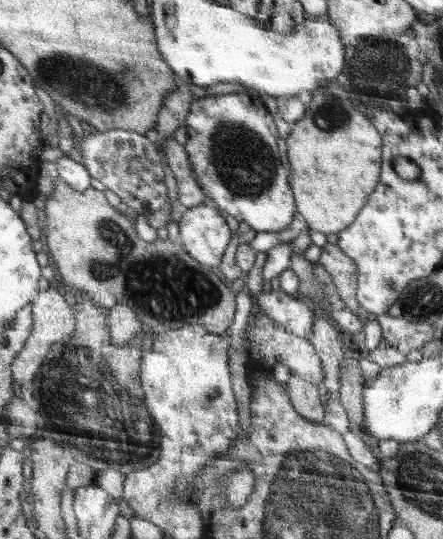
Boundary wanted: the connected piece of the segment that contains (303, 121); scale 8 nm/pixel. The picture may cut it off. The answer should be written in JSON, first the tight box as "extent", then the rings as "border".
{"extent":[286,90,380,235],"border":[[[326,90],[312,94],[304,115],[291,124],[291,130],[286,141],[287,156],[298,212],[312,230],[326,235],[341,233],[357,220],[360,209],[379,183],[380,133],[346,98],[338,98]]]}

